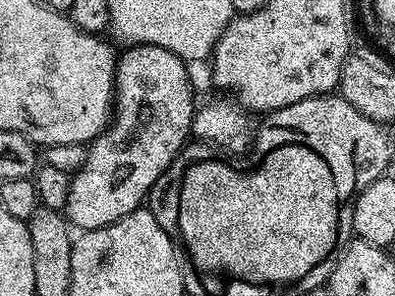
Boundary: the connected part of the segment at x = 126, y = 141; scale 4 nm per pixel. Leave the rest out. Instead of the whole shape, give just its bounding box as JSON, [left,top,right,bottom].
[63,44,198,231]

